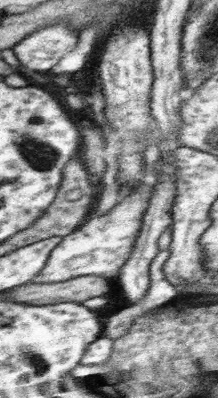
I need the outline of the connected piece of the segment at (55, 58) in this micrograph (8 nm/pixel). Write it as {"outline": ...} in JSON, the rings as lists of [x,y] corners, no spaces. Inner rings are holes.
{"outline":[[[55,24],[47,26],[45,30],[39,30],[35,36],[29,36],[25,42],[21,42],[17,50],[19,60],[27,66],[47,72],[53,66],[59,64],[69,52],[75,50],[79,44],[80,31],[73,32],[68,24]]]}

